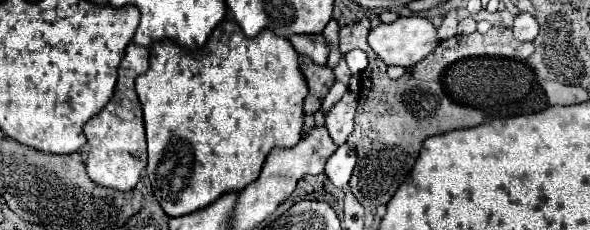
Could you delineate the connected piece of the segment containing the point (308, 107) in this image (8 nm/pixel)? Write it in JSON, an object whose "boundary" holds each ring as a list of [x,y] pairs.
{"boundary":[[[301,55],[299,63],[301,63],[301,71],[303,71],[307,85],[309,85],[309,93],[305,97],[303,109],[305,109],[305,113],[315,113],[321,107],[321,103],[323,103],[329,87],[333,85],[335,77],[327,65],[317,65],[309,57]]]}

